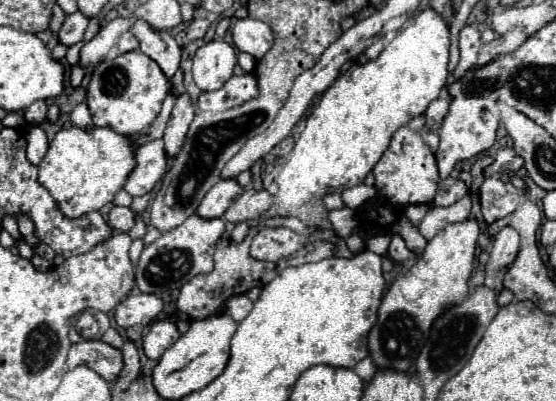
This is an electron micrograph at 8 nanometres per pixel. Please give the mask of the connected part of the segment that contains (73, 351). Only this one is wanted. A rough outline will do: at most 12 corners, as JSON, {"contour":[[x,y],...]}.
{"contour":[[100,339],[74,343],[66,365],[94,369],[108,383],[118,379],[120,349]]}

